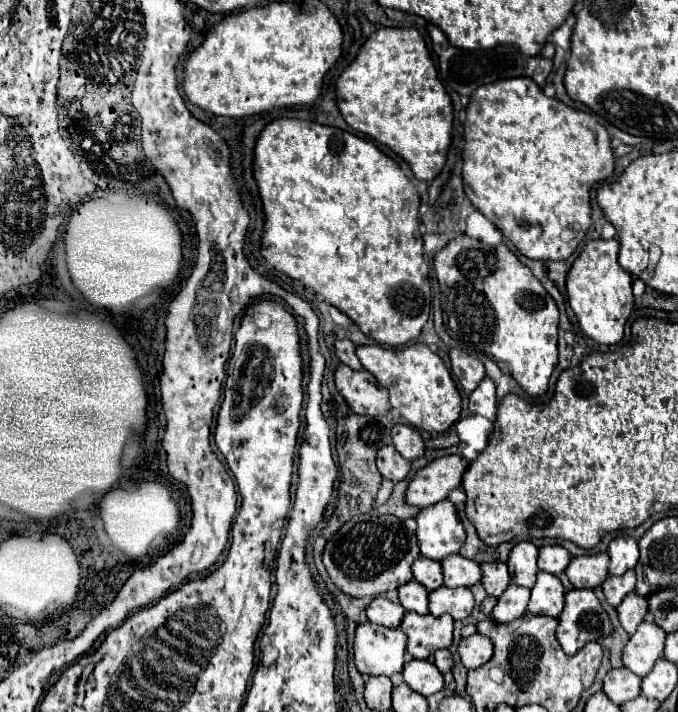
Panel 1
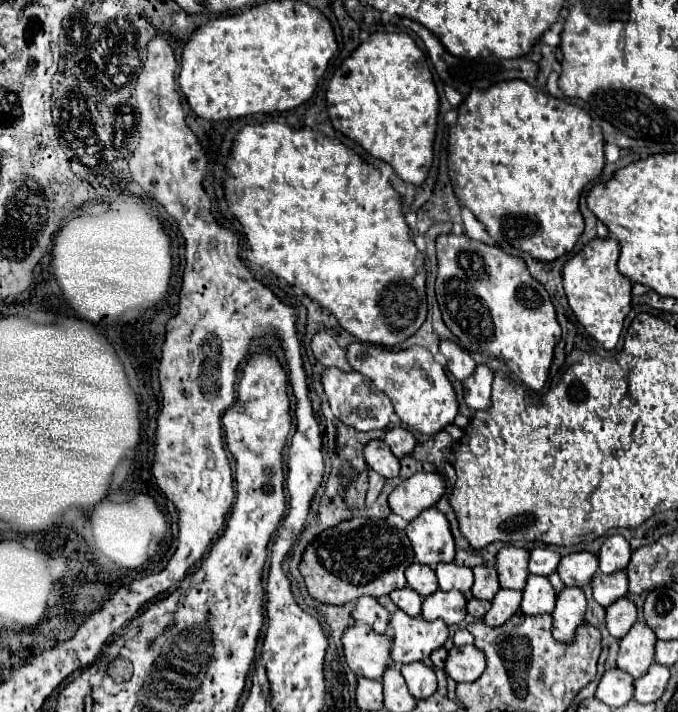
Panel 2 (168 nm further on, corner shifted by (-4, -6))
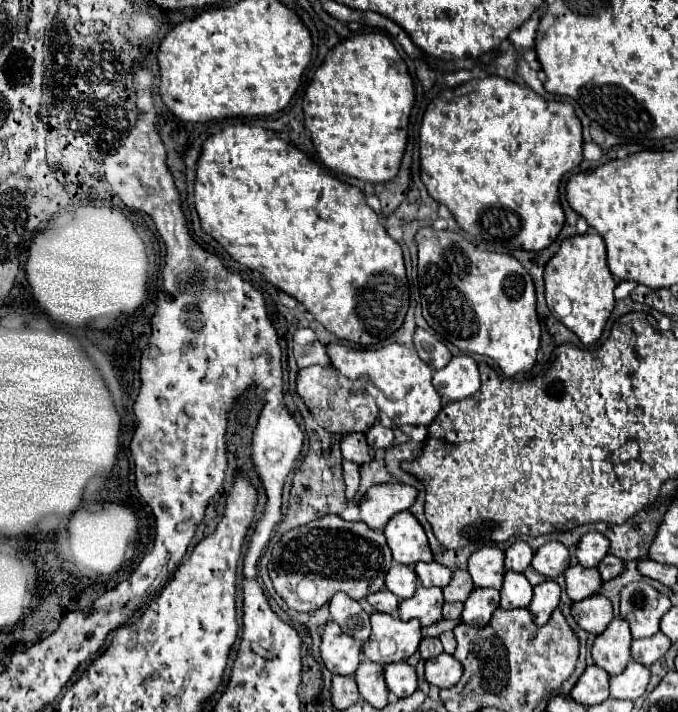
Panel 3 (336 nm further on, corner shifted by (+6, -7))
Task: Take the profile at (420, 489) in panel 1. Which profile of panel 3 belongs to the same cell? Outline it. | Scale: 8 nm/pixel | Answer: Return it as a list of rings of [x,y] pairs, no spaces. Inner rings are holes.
[[[400,482],[372,486],[358,502],[360,520],[372,530],[382,530],[394,514],[408,510],[414,504],[416,494],[416,488]]]

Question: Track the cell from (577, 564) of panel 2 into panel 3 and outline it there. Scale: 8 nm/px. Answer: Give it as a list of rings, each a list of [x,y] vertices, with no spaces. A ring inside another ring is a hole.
[[[546,542],[534,552],[530,566],[546,578],[558,578],[568,568],[568,550],[560,542]]]

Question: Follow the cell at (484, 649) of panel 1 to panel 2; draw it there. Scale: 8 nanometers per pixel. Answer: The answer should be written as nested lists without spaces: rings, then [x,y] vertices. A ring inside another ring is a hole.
[[[474,645],[454,647],[446,659],[446,673],[454,681],[476,681],[486,669],[486,657]]]

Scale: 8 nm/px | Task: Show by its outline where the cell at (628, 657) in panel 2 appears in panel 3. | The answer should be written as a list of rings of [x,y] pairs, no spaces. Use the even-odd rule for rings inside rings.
[[[618,618],[612,620],[602,634],[594,638],[592,660],[608,674],[620,674],[630,660],[630,626]]]

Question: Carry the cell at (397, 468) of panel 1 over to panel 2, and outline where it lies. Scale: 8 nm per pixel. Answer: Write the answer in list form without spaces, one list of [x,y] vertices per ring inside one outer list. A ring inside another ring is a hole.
[[[382,439],[370,441],[364,449],[364,457],[370,469],[374,469],[384,479],[394,479],[400,475],[400,461],[394,457],[392,449],[388,449]]]

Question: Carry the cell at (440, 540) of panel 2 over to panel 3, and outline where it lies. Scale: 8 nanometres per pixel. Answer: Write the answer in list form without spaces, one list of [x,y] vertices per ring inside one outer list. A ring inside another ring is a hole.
[[[408,510],[390,518],[390,522],[384,528],[384,536],[386,544],[392,550],[394,562],[414,566],[416,562],[432,560],[428,538],[418,520]]]

